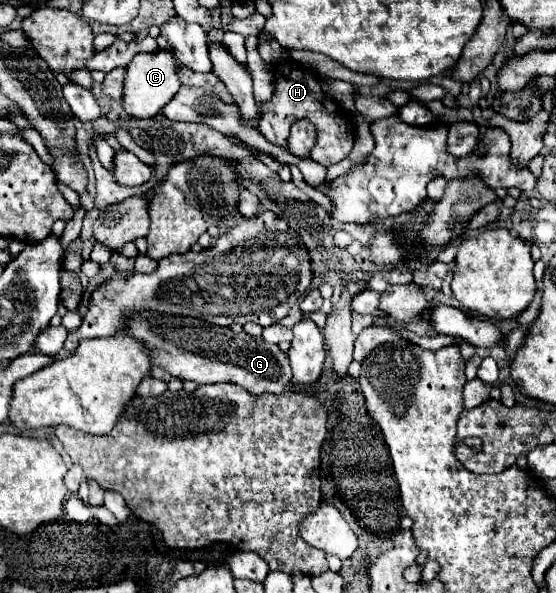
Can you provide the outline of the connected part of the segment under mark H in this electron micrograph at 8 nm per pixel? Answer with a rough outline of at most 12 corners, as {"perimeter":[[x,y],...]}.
{"perimeter":[[276,67],[260,133],[284,145],[292,123],[318,131],[312,159],[348,157],[354,125],[322,93],[314,71]]}

